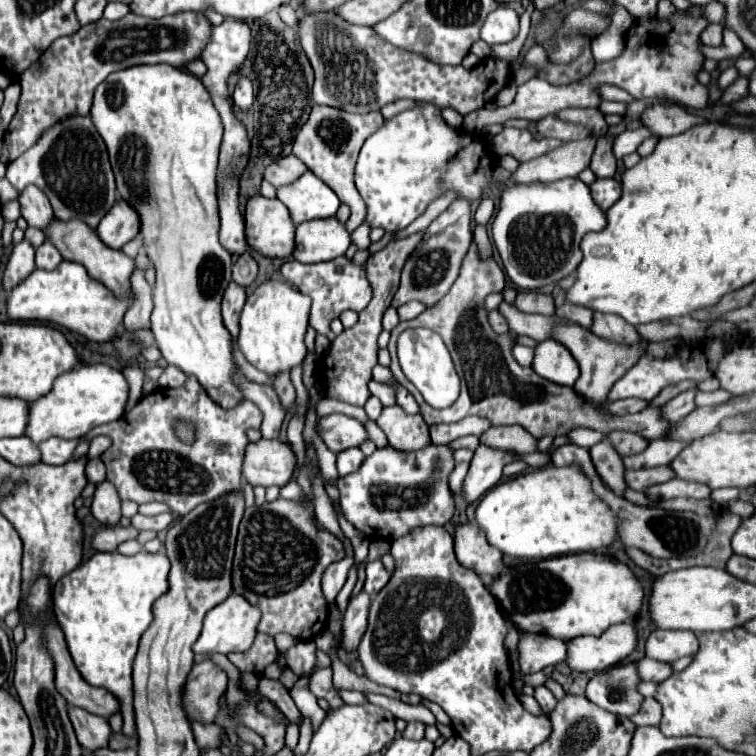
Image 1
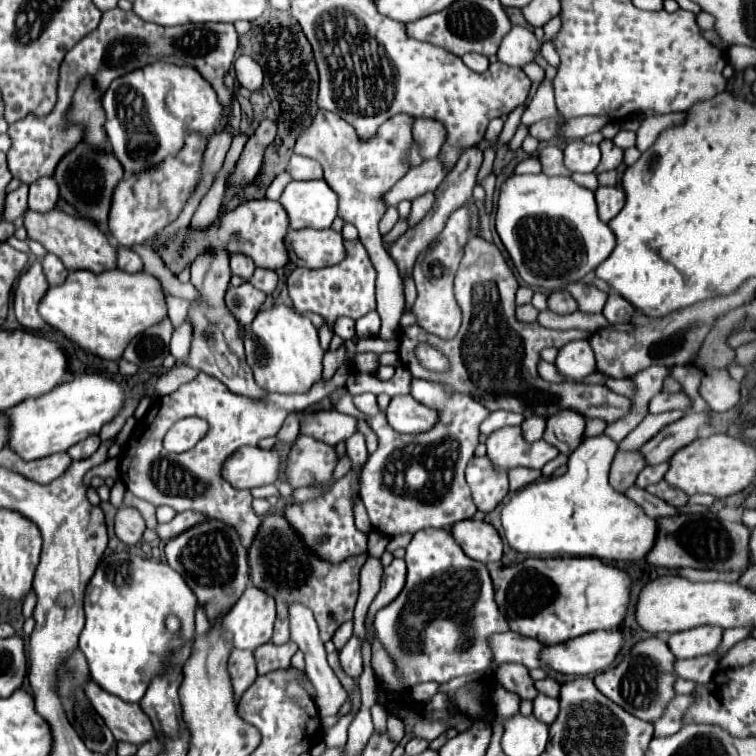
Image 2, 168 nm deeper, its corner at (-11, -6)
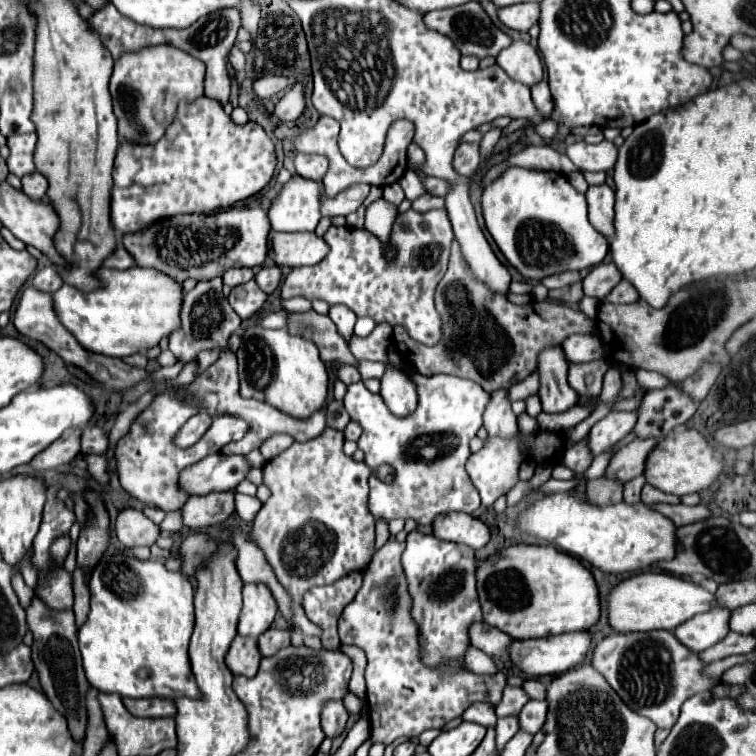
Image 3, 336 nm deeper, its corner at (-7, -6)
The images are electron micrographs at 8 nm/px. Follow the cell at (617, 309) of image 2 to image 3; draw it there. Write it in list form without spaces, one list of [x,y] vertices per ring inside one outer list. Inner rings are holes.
[[[621,280],[613,290],[611,294],[605,298],[605,302],[613,302],[613,304],[627,304],[627,302],[635,302],[639,296],[637,296],[637,290],[627,282],[627,280]]]

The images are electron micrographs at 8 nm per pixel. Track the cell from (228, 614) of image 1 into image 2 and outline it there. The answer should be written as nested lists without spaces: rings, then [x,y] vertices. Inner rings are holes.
[[[247,586],[241,598],[225,616],[223,628],[233,634],[233,646],[241,650],[257,650],[273,636],[275,600],[255,586]]]

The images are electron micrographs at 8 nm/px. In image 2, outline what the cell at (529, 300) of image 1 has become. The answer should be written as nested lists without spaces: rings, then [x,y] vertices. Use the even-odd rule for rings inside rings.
[[[555,290],[549,294],[549,310],[557,314],[571,314],[577,310],[577,302],[567,290]]]

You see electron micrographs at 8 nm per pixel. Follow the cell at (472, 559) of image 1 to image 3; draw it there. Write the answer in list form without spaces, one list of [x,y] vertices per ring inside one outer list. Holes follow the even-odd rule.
[[[441,514],[433,522],[433,536],[479,550],[489,542],[491,532],[481,520],[469,514]]]

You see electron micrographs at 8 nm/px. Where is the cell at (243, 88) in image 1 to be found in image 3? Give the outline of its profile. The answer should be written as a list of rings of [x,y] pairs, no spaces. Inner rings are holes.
[[[233,46],[231,48],[231,56],[229,56],[229,62],[231,62],[231,66],[235,68],[235,72],[245,72],[247,70],[247,58],[245,58],[245,54],[237,48],[237,46]]]

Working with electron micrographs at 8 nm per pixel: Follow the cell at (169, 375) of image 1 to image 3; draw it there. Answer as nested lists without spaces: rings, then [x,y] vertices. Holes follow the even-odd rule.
[[[211,350],[211,354],[207,354],[207,352],[199,354],[199,358],[197,358],[197,376],[199,376],[203,370],[207,370],[217,358],[219,358],[219,356],[215,356],[215,350]]]

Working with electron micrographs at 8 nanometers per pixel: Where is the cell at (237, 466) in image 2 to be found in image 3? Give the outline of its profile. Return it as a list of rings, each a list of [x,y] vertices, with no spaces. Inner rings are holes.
[[[211,454],[183,470],[183,486],[191,490],[191,496],[201,496],[209,492],[235,490],[239,482],[247,478],[251,464],[245,456]]]

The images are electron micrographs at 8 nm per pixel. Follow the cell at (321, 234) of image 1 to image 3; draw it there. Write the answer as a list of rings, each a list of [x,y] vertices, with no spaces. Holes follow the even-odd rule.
[[[271,232],[271,258],[277,266],[313,266],[329,254],[329,246],[315,232]]]

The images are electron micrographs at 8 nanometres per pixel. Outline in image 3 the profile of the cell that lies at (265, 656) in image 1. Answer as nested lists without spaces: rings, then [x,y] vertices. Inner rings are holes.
[[[269,628],[267,632],[263,632],[257,640],[259,644],[259,652],[263,658],[269,658],[273,654],[277,654],[281,648],[287,648],[291,646],[291,634],[289,630],[275,630],[275,628]]]

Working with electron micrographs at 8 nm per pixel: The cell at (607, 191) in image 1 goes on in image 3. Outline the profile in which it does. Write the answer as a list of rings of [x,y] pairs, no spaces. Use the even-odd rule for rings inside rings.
[[[607,184],[589,186],[587,190],[587,204],[589,204],[589,222],[607,238],[613,234],[613,204],[615,194]]]

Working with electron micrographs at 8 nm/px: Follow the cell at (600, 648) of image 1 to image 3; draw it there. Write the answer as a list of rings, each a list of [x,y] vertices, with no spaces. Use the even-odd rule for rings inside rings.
[[[575,632],[575,634],[559,634],[559,638],[535,638],[531,642],[513,642],[511,646],[511,662],[521,668],[525,674],[531,676],[559,676],[563,672],[573,670],[579,666],[591,646],[589,632]]]

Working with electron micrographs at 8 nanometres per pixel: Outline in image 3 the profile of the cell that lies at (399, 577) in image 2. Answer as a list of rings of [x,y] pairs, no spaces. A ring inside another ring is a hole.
[[[393,540],[387,542],[371,560],[371,564],[363,572],[363,586],[353,598],[353,602],[343,610],[338,622],[338,633],[342,644],[355,644],[365,650],[367,654],[367,668],[365,668],[365,680],[367,680],[367,708],[369,708],[369,722],[371,722],[371,738],[373,742],[391,744],[397,738],[417,738],[421,732],[429,728],[443,728],[447,722],[459,718],[471,704],[475,702],[491,702],[499,704],[503,686],[505,686],[505,674],[495,676],[479,676],[463,670],[463,662],[457,662],[455,666],[443,666],[443,670],[427,670],[419,662],[419,632],[415,622],[411,622],[411,600],[407,598],[407,582],[405,572],[401,566],[401,554],[403,544]]]

